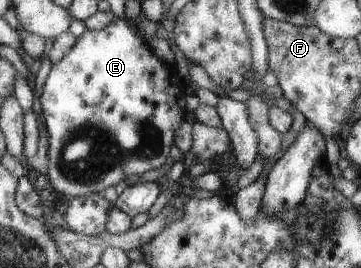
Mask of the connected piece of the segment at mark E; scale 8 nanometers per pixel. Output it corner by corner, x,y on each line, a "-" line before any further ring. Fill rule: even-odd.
113,16
112,20
100,30
87,30
75,40
73,47
57,62
50,65
47,78
43,81
41,87
41,94
39,95
40,109
42,111
42,118
44,119
45,129
48,135
47,138
47,157
48,168
46,174
48,175
51,187
67,197
76,198
77,196
99,194
102,189
114,186
118,181
124,179
128,175
141,175
143,171
151,171
163,165
163,161
169,155
169,147
173,143
175,133
183,121
185,111
185,99
183,99
183,87
179,77
175,77
170,65
165,65
161,59
157,59
149,46
142,41
137,30
130,26
124,19

